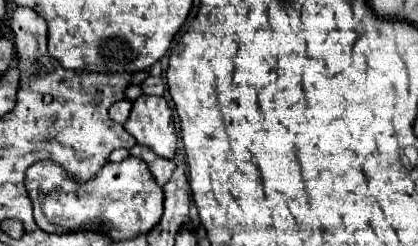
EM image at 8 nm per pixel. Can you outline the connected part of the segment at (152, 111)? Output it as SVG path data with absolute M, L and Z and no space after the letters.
M140 96L132 102L130 118L124 128L138 144L148 146L160 158L172 160L176 154L176 130L172 110L162 96Z

